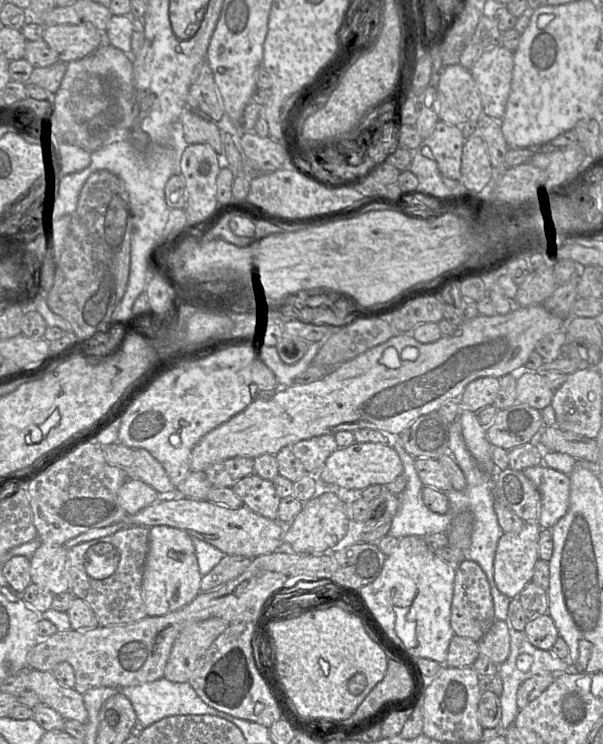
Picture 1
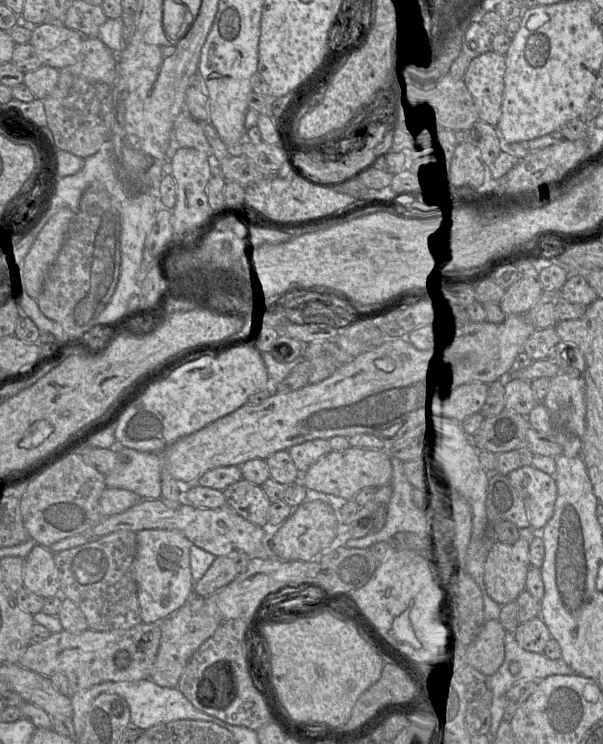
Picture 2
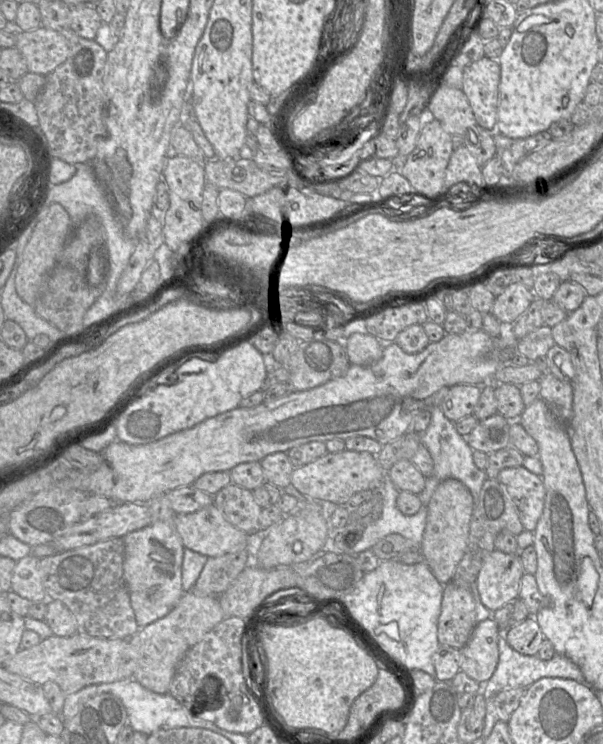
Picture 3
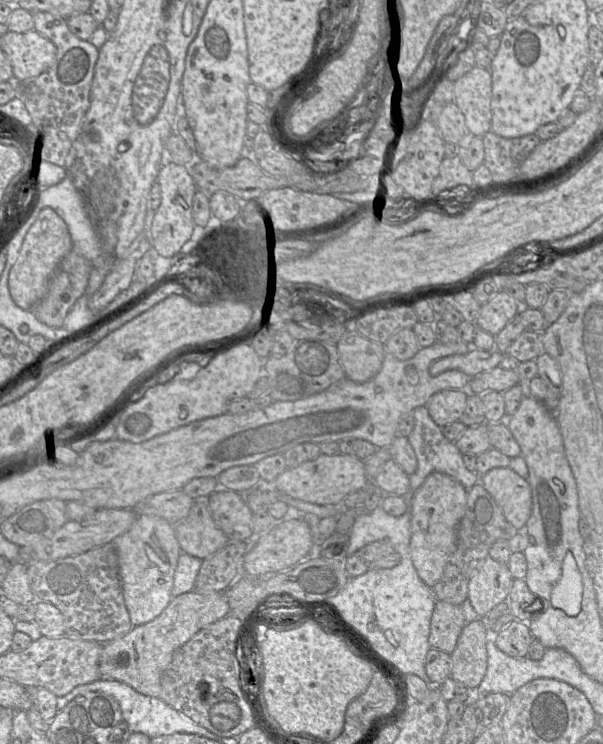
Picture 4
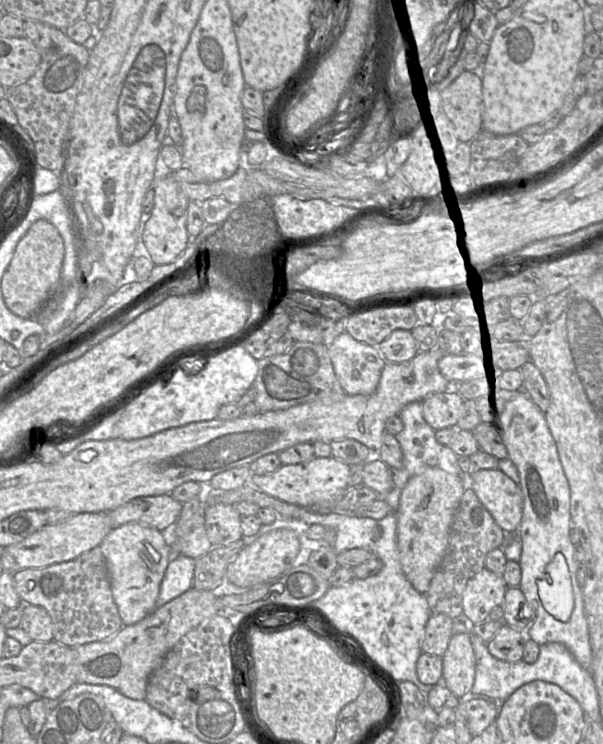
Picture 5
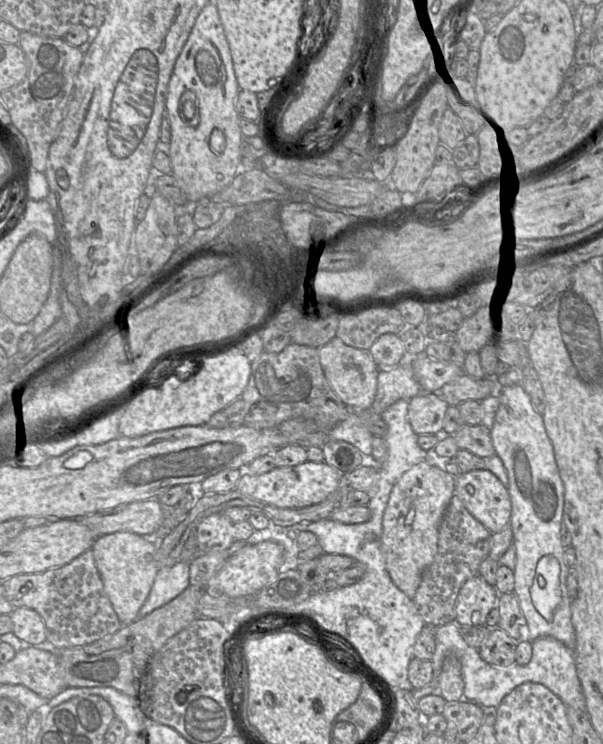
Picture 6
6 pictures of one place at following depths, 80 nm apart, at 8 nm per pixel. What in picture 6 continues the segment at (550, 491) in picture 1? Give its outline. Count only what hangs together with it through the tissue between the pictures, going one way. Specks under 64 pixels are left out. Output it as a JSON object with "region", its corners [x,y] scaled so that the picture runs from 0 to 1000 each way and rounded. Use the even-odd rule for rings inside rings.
{"region":[[[784,632],[755,641],[753,665],[765,671],[788,698],[814,716],[828,715],[844,706],[849,679],[842,656],[814,633]]]}

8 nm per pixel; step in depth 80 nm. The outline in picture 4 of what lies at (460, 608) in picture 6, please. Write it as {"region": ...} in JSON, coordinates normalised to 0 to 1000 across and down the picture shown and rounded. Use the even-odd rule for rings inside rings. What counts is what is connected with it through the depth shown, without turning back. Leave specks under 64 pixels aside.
{"region":[[[808,749],[776,785],[776,806],[793,829],[801,831],[819,816],[837,809],[852,778],[842,759]]]}

